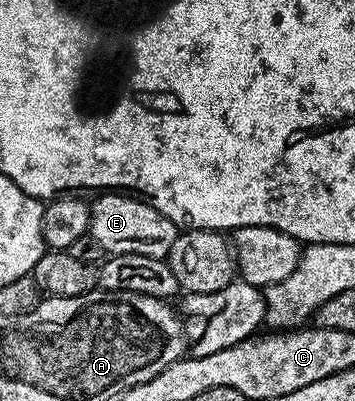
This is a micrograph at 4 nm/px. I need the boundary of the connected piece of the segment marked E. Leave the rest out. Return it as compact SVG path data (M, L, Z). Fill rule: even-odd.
M102 194L95 200L98 201L90 204L88 234L100 242L103 253L115 256L144 254L148 258L164 258L172 250L172 242L176 242L180 229L151 204L137 200L132 194Z

